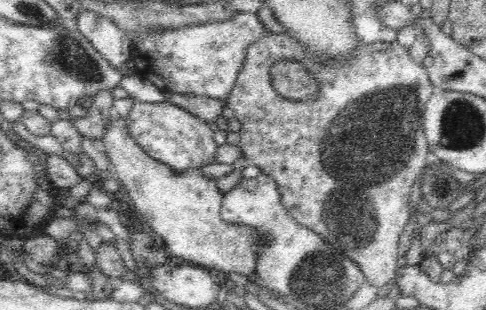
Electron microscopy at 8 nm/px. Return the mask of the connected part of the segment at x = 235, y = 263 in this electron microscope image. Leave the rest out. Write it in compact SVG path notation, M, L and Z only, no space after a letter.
M122 118L113 119L103 137L105 152L108 155L110 163L115 168L115 178L125 187L131 203L135 205L134 216L145 225L151 227L163 241L165 241L166 250L175 257L181 257L189 263L203 268L211 268L225 273L241 274L249 278L254 275L255 264L258 253L262 248L260 241L262 235L256 232L256 229L245 227L244 225L225 223L220 216L220 207L225 193L218 190L215 179L206 178L200 168L187 169L185 173L176 173L168 165L151 159L135 143L127 129L127 123Z

